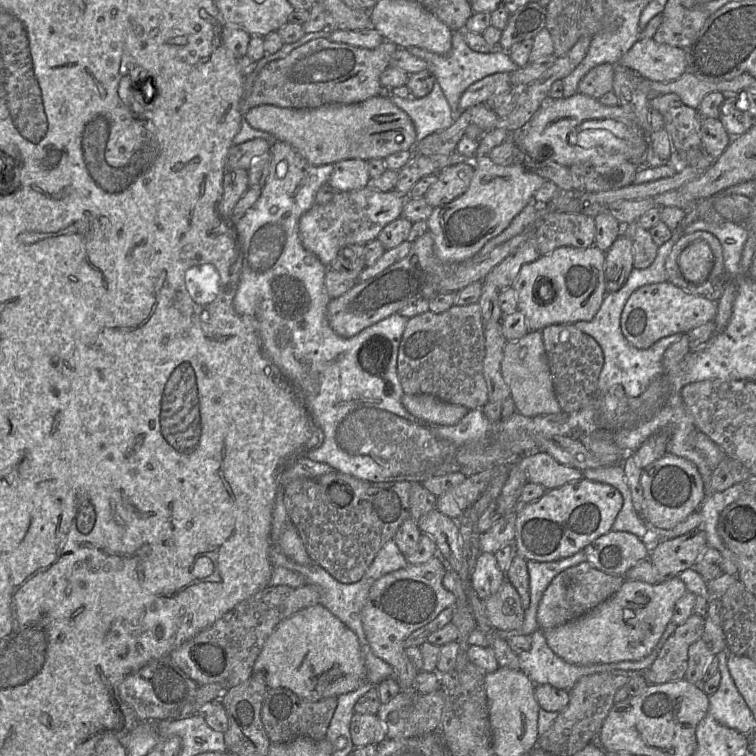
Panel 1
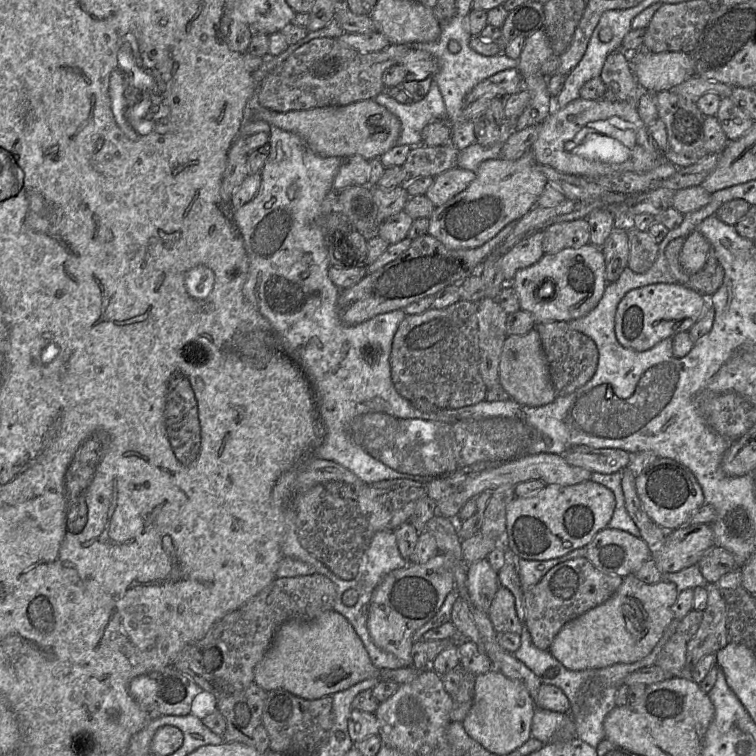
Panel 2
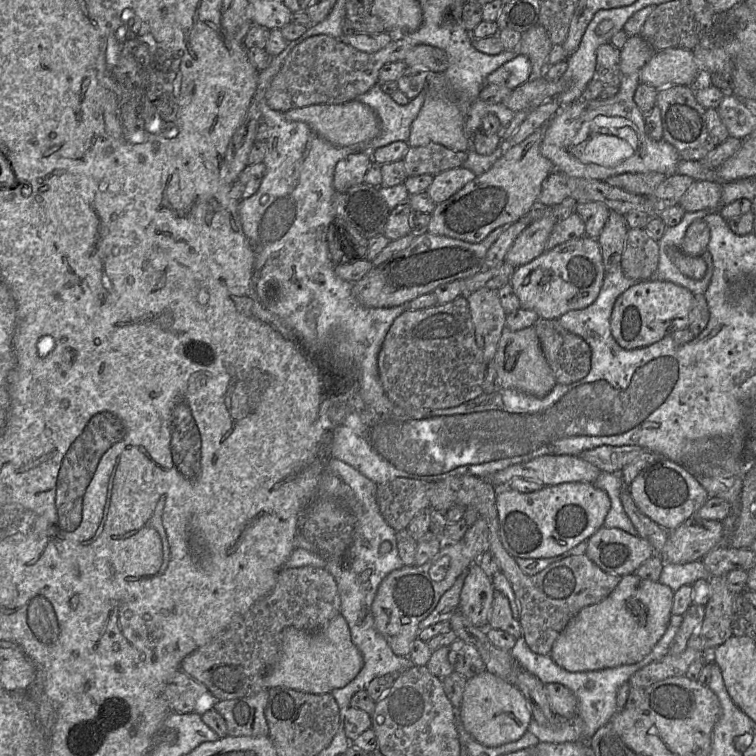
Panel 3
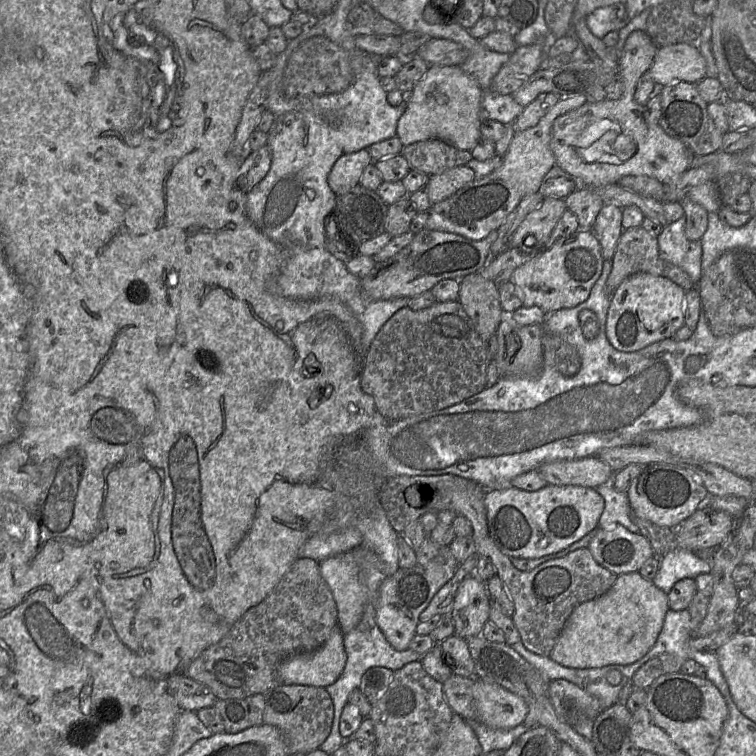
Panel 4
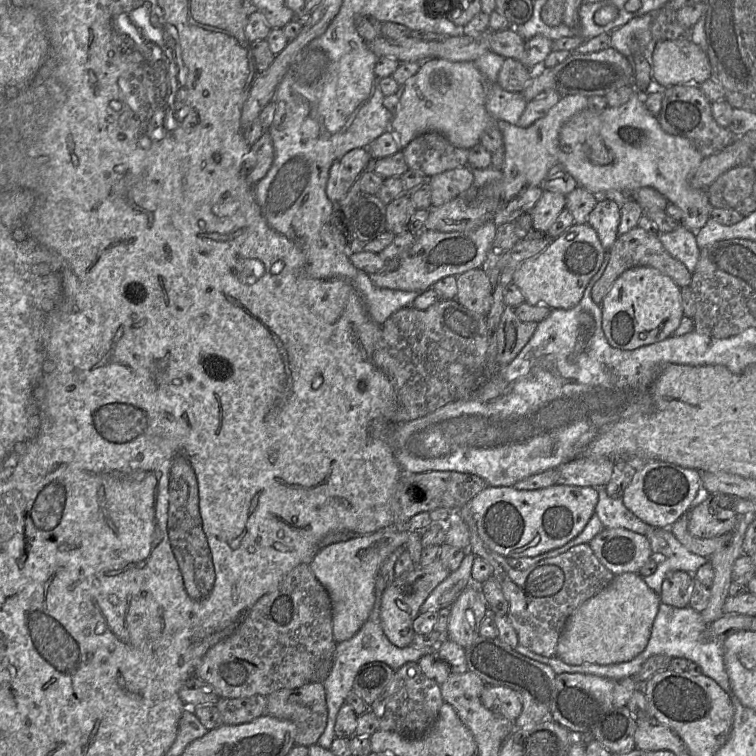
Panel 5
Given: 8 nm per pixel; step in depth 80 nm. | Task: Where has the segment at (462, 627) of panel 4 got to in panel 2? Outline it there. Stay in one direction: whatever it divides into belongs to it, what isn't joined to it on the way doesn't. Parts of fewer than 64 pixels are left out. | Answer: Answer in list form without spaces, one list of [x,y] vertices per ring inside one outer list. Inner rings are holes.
[[[481,559],[469,564],[467,571],[469,596],[474,606],[488,613],[496,592],[501,587],[498,572],[488,560]]]

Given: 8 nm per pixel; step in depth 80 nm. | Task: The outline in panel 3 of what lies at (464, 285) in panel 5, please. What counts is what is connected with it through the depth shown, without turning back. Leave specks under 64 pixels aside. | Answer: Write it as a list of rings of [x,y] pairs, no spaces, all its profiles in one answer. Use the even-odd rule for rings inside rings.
[[[481,288],[466,295],[476,344],[485,362],[493,361],[507,314],[500,304],[497,290]]]

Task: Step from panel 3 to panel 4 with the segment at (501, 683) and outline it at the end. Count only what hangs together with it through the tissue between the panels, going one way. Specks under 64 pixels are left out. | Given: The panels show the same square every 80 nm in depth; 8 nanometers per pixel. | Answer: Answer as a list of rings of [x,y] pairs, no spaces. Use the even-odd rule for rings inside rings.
[[[475,678],[473,697],[477,718],[493,729],[511,729],[523,724],[528,706],[517,694],[496,684]]]

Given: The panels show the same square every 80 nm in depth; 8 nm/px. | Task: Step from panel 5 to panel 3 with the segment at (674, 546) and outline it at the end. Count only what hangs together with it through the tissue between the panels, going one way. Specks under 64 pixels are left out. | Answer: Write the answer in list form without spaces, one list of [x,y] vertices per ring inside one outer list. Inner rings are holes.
[[[701,560],[686,564],[664,563],[658,582],[669,586],[675,592],[681,586],[693,585],[699,579],[709,581],[711,576]]]

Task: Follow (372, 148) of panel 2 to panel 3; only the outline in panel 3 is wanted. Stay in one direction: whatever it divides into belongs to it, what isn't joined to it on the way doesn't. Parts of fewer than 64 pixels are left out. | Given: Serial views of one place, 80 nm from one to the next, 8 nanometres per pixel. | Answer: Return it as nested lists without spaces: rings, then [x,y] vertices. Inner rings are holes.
[[[358,100],[343,104],[316,104],[295,108],[284,113],[289,121],[306,123],[317,135],[338,147],[369,144],[380,133],[380,121],[376,112]]]

